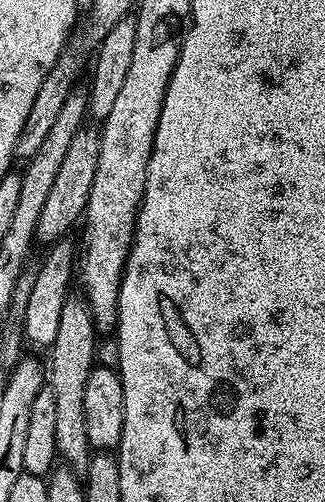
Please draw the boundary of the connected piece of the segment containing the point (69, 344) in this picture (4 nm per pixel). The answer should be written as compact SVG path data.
M69 297L61 305L61 322L57 325L57 337L53 337L49 354L49 386L53 389L57 408L57 449L58 458L76 472L86 472L93 454L89 437L85 437L85 381L96 366L95 338L97 332L91 310L82 298Z

